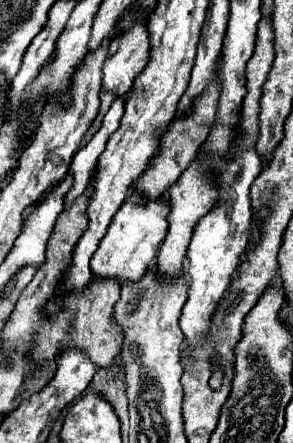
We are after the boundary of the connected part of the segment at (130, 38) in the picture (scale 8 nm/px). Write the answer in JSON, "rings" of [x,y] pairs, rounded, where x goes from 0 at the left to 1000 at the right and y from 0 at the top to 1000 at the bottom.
{"rings":[[[464,50],[440,63],[440,72],[427,72],[427,81],[399,81],[379,95],[372,126],[352,149],[345,203],[386,208],[399,217],[420,217],[427,208],[440,208],[440,190],[454,190],[454,172],[468,172],[468,163],[481,163],[481,153],[495,153],[495,135],[509,135],[509,68],[502,68],[502,54]]]}

